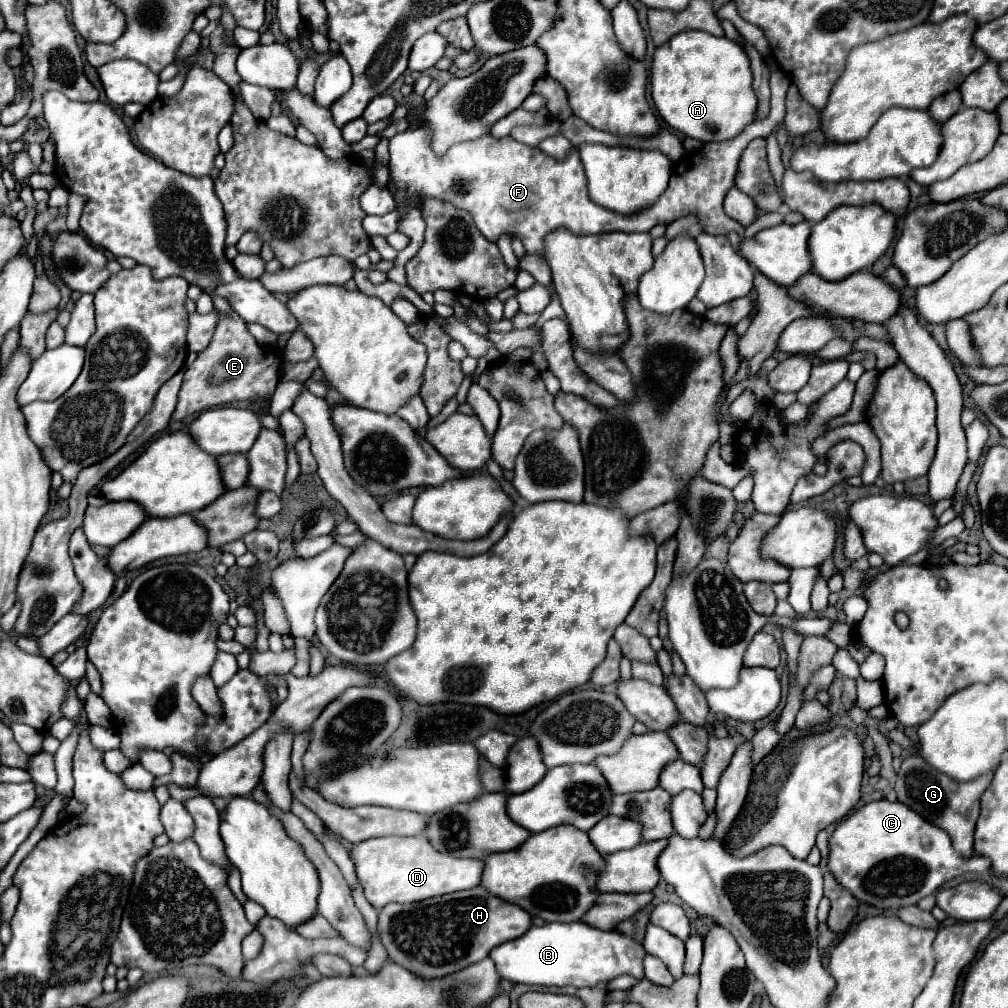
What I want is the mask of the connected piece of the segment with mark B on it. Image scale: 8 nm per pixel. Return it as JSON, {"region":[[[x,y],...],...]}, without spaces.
{"region":[[[581,921],[575,923],[545,923],[531,927],[519,939],[511,939],[497,945],[489,957],[495,961],[495,969],[501,979],[523,985],[573,985],[593,987],[599,981],[611,981],[619,975],[633,975],[643,979],[643,945],[619,931],[599,931]]]}

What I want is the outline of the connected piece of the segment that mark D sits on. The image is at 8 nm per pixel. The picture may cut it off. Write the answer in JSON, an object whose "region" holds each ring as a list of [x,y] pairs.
{"region":[[[423,835],[415,837],[379,837],[367,839],[351,849],[357,879],[365,891],[367,901],[381,909],[387,903],[413,903],[445,893],[473,889],[479,885],[483,861],[447,857],[431,849]]]}

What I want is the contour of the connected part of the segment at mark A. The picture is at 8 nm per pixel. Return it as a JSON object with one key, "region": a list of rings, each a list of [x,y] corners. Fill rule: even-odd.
{"region":[[[683,31],[657,47],[651,67],[651,97],[665,123],[699,141],[729,141],[755,121],[757,97],[743,47],[705,31]]]}

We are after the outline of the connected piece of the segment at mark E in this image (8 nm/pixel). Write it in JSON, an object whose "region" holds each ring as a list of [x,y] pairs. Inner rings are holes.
{"region":[[[213,309],[213,313],[217,313],[219,317],[215,335],[209,347],[201,351],[197,359],[185,369],[183,385],[179,391],[179,403],[173,413],[175,421],[233,401],[249,401],[249,399],[267,401],[271,399],[279,383],[277,379],[277,369],[281,365],[279,353],[271,349],[271,355],[265,355],[265,349],[249,333],[247,323],[239,315],[235,315],[235,309],[231,309],[229,313]]]}

